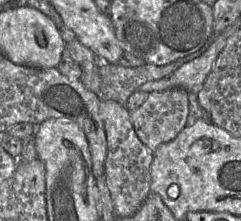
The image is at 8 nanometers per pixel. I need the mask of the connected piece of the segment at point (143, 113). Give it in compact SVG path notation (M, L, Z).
M177 87L150 92L141 106L129 113L136 135L154 153L161 144L173 140L186 127L189 113L188 92Z

